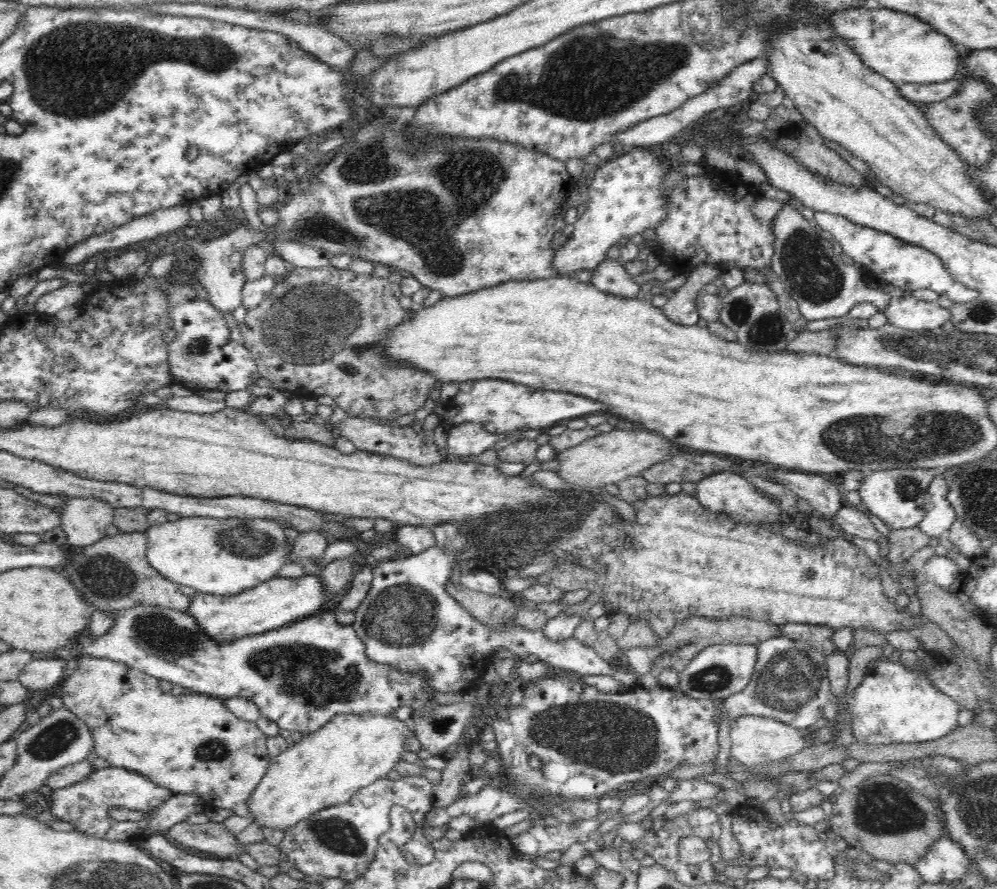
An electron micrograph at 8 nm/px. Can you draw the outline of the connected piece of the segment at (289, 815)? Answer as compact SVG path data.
M336 713L326 724L316 732L303 735L298 743L291 745L278 756L271 757L264 778L254 788L248 809L252 820L260 827L270 827L283 830L297 825L301 820L309 819L319 810L348 802L360 788L386 778L391 770L400 762L400 756L406 752L406 738L412 729L406 721L396 715L378 715L378 713Z

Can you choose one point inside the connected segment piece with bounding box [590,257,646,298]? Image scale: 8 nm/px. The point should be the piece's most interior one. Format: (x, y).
(612, 277)

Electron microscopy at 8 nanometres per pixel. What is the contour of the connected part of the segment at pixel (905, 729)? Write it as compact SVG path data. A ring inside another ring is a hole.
M891 658L872 659L862 683L851 695L850 724L854 740L864 744L930 742L958 726L960 707L927 678Z

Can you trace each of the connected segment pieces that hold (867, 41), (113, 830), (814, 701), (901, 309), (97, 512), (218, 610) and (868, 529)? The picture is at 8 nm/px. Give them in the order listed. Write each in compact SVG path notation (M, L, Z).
M856 7L838 10L830 16L830 25L863 58L865 66L895 83L936 84L957 78L961 72L961 55L955 42L916 15L886 7Z
M110 766L96 769L84 780L45 792L42 806L47 807L54 818L74 824L80 834L94 836L111 841L128 841L137 833L142 833L147 827L147 820L116 820L110 817L110 808L126 808L142 811L148 815L157 806L174 796L167 788L154 784L141 774Z
M776 636L766 639L764 642L759 642L757 644L757 653L758 660L754 667L754 674L750 678L750 684L723 702L724 718L722 718L722 724L719 724L719 756L715 760L715 772L727 773L728 764L732 763L730 731L731 724L738 717L746 715L763 716L782 721L797 729L813 729L814 724L822 718L824 706L834 700L828 679L827 656L822 651L819 651L818 648L814 648L806 642Z
M909 297L892 298L883 310L887 322L908 330L934 330L951 319L951 312L937 302Z
M94 497L68 498L60 508L68 548L86 548L104 539L106 528L113 524L114 509L108 501Z
M305 573L299 578L276 575L258 586L228 596L196 593L190 602L188 613L194 616L206 635L222 644L243 636L259 635L282 628L291 622L300 621L327 609L330 608L322 577Z
M847 504L840 507L835 521L844 532L852 537L873 540L878 543L878 545L883 538L886 538L882 533L876 531L867 514Z

